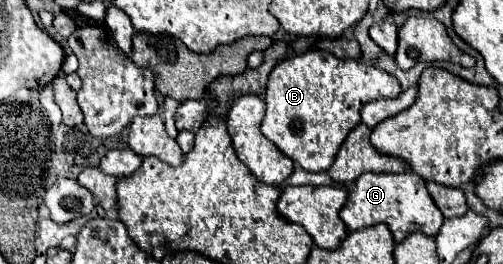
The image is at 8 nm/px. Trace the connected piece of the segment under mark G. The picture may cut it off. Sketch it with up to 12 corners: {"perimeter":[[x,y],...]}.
{"perimeter":[[412,171],[360,175],[340,217],[396,243],[436,237],[442,213]]}

